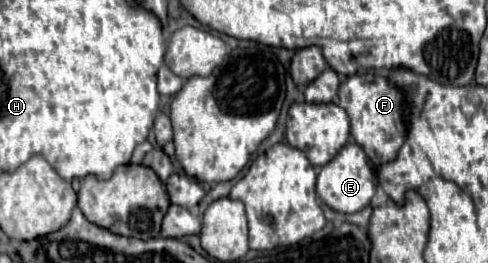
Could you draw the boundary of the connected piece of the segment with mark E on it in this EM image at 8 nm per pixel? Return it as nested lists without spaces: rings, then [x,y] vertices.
[[[349,142],[343,146],[343,150],[339,150],[339,154],[321,168],[319,176],[317,176],[317,194],[319,198],[333,210],[343,212],[343,214],[353,214],[363,210],[377,188],[377,180],[375,180],[375,172],[373,166],[367,158],[367,154],[363,152],[363,148],[355,142]]]

